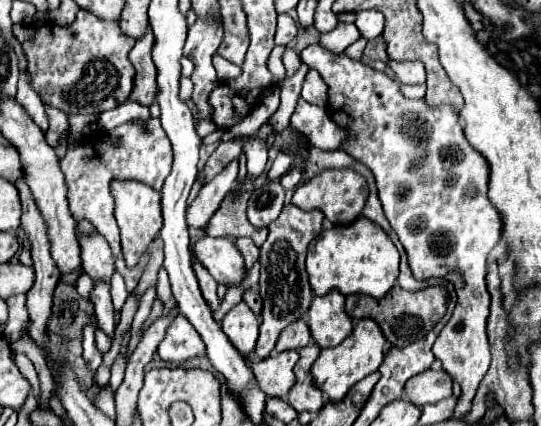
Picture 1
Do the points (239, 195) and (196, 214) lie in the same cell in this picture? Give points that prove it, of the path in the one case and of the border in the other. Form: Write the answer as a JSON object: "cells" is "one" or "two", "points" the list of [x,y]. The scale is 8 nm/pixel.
{"cells":"two","points":[[203,229],[211,215],[214,215],[214,212],[218,209],[219,203],[222,202],[226,194],[237,182]]}

